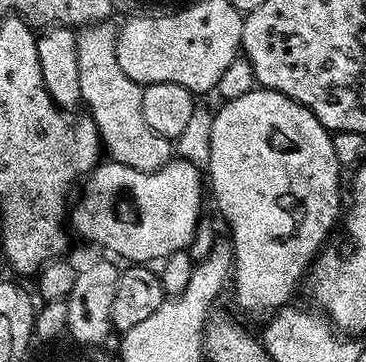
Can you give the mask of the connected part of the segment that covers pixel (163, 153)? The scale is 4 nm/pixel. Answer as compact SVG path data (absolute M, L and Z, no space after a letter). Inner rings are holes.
M99 22L97 24L87 24L79 27L76 32L76 62L80 65L80 94L82 95L82 104L84 105L85 111L94 120L94 125L98 128L98 138L101 147L104 149L111 161L115 164L123 164L124 166L132 166L136 170L144 170L145 172L155 172L160 170L164 165L169 162L172 158L172 142L168 138L164 138L160 134L156 134L156 130L152 130L152 126L148 126L147 120L144 119L144 109L140 106L140 98L142 97L143 85L137 84L132 78L128 78L128 74L124 74L124 70L120 66L120 58L116 58L116 42L118 41L118 33L115 25L110 22Z

